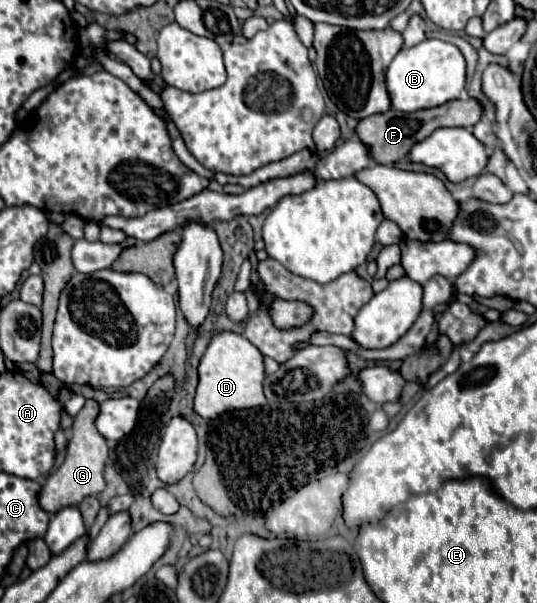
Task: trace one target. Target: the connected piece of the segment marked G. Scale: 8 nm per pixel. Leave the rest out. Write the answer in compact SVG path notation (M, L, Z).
M87 400L85 406L81 408L81 412L73 418L73 434L67 444L65 460L55 472L51 472L47 476L47 480L39 492L39 506L49 514L55 514L57 510L61 510L65 506L75 506L83 498L95 496L105 488L103 468L107 462L107 442L105 442L105 438L101 438L101 434L97 434L97 428L93 426L93 422L97 418L97 410L99 410L99 404L95 400Z

